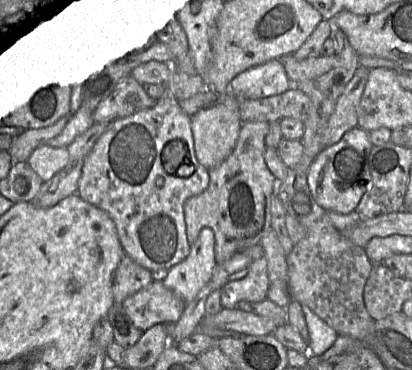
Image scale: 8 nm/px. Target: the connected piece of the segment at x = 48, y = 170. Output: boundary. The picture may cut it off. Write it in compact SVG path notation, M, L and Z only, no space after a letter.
M41 144L31 152L27 163L42 181L46 181L66 165L68 157L66 147Z

